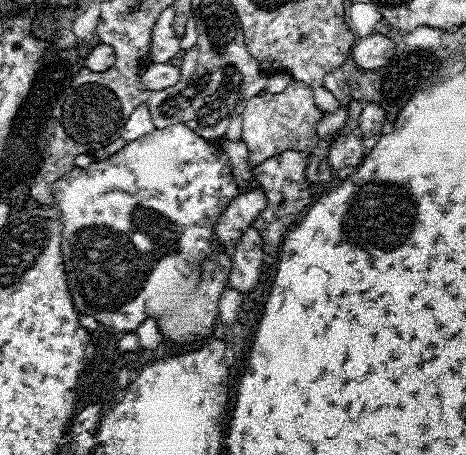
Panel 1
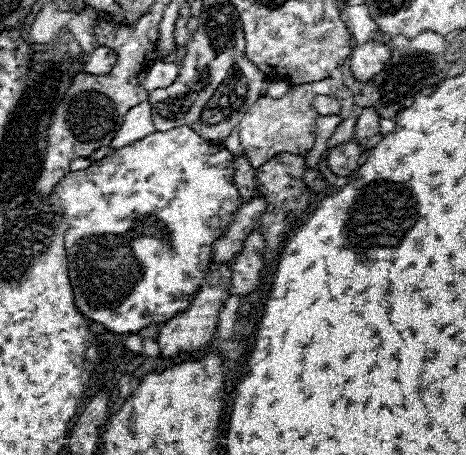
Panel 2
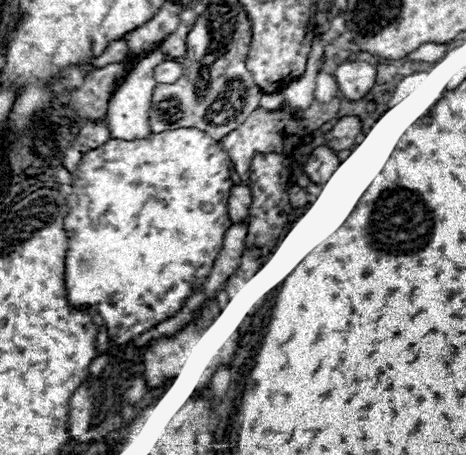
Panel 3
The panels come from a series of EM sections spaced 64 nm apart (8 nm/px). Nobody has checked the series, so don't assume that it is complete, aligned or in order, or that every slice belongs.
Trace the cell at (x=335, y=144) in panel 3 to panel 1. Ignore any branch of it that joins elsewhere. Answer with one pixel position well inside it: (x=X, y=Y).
(x=373, y=118)

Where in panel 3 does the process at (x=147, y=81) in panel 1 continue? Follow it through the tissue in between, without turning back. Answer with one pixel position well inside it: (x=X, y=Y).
(x=169, y=72)

